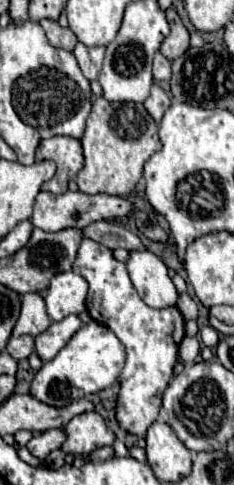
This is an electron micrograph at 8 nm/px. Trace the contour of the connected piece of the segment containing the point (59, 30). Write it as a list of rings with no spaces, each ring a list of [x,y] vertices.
[[[42,19],[40,25],[46,31],[46,37],[48,37],[48,41],[50,41],[52,47],[74,49],[74,45],[76,45],[78,39],[76,39],[76,35],[68,27],[60,27],[58,21],[52,21],[52,19]]]

